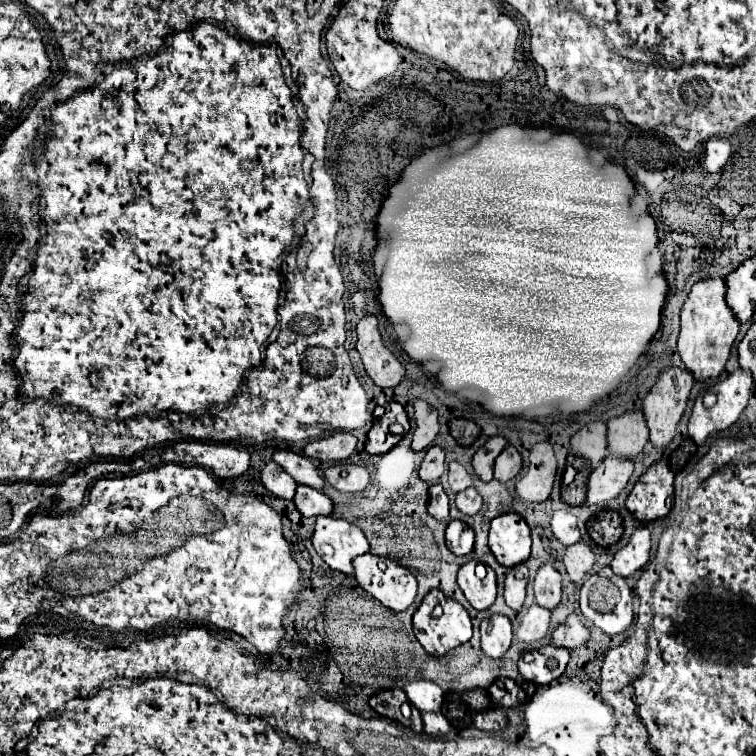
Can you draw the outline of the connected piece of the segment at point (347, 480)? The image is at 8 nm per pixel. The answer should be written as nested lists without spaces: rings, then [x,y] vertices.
[[[347,462],[329,466],[323,474],[325,474],[325,480],[339,492],[361,492],[369,484],[367,468],[347,464]]]

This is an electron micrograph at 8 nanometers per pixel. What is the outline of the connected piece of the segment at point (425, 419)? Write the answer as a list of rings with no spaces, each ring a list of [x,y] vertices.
[[[413,400],[413,408],[415,408],[415,422],[417,428],[413,432],[413,442],[411,448],[415,452],[425,450],[431,446],[433,438],[439,432],[439,422],[437,422],[437,410],[433,406],[429,406],[425,400]]]

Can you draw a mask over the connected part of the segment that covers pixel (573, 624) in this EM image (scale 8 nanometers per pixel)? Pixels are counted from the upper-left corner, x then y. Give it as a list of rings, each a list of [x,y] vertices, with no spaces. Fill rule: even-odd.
[[[569,614],[555,630],[551,636],[555,646],[563,646],[563,648],[579,648],[581,644],[585,644],[589,640],[589,628],[581,624],[577,614]]]

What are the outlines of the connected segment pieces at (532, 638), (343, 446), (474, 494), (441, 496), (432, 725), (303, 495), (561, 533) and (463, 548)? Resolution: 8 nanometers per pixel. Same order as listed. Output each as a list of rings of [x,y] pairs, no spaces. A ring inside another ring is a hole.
[[[533,604],[533,606],[525,612],[525,616],[523,616],[523,620],[521,620],[519,636],[517,636],[517,638],[523,640],[523,642],[531,642],[531,644],[543,640],[545,634],[547,634],[547,630],[549,630],[549,616],[551,616],[549,610]]]
[[[337,432],[333,436],[307,442],[303,452],[309,458],[317,458],[325,462],[341,462],[353,454],[355,444],[357,444],[355,436],[351,436],[349,432]]]
[[[467,488],[467,490],[463,490],[463,492],[457,494],[455,504],[457,504],[457,508],[459,508],[463,514],[475,516],[475,514],[481,510],[483,500],[481,500],[481,496],[479,496],[479,492],[477,492],[475,488]]]
[[[441,484],[429,486],[427,510],[429,510],[431,516],[435,516],[441,522],[447,522],[449,520],[449,500],[447,500],[447,494],[445,494],[445,490],[443,490]]]
[[[423,712],[421,716],[423,716],[423,730],[429,736],[439,738],[439,736],[445,736],[451,730],[447,718],[443,714],[439,714],[439,712],[431,712],[431,714],[429,712]]]
[[[299,486],[295,490],[295,498],[293,498],[297,510],[303,516],[325,516],[331,512],[333,502],[319,490],[313,490],[309,486]]]
[[[555,510],[555,512],[553,512],[551,528],[553,528],[555,538],[557,538],[561,544],[565,544],[565,546],[577,544],[577,542],[581,540],[579,528],[577,528],[577,518],[575,518],[575,514],[571,514],[571,512],[567,512],[567,510]]]
[[[451,520],[447,524],[447,548],[455,556],[471,554],[473,552],[473,540],[475,540],[475,534],[465,522]]]

